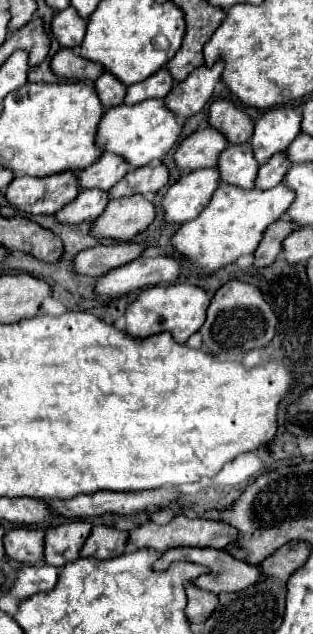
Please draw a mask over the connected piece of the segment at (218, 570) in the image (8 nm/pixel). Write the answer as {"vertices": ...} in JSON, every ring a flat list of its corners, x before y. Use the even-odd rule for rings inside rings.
{"vertices":[[177,547,175,551,165,551,165,553,161,555,161,559,155,563,155,569,157,569,157,571,163,571,163,569,167,569,169,563,173,563,173,561,191,561,191,563,201,563,201,565,209,567,211,573,197,577,193,583,195,583,197,587,205,589,205,591,215,593,215,595,227,593,227,591,243,591,243,589,247,589,249,585,257,585,257,583,261,583,261,581,265,579,265,575,263,575,263,571,261,571,259,565,249,565,247,561,241,561,241,559,235,559,235,557,227,555,227,551,209,549,209,547,207,547,207,549]]}

